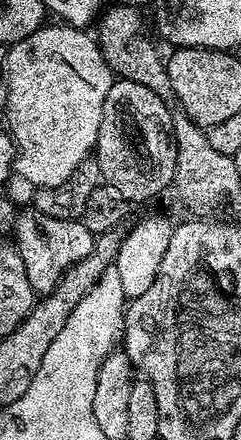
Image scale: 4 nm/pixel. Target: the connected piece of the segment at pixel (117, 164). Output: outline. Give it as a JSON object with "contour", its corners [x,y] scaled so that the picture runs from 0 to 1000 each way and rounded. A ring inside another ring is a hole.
{"contour":[[[490,177],[465,191],[465,200],[448,200],[448,227],[432,227],[432,255],[423,257],[423,270],[415,273],[398,357],[415,373],[427,416],[465,427],[485,427],[498,436],[498,445],[515,445],[527,459],[544,464],[606,459],[618,450],[639,450],[651,441],[680,439],[689,430],[701,434],[722,411],[722,393],[730,391],[730,336],[722,334],[722,309],[714,302],[714,250],[701,250],[689,239],[697,239],[693,225],[647,218],[647,209],[631,209],[631,200],[598,200],[598,191],[564,191],[564,182]]]}

